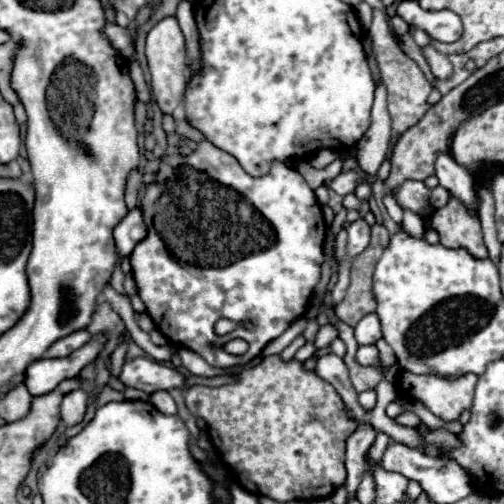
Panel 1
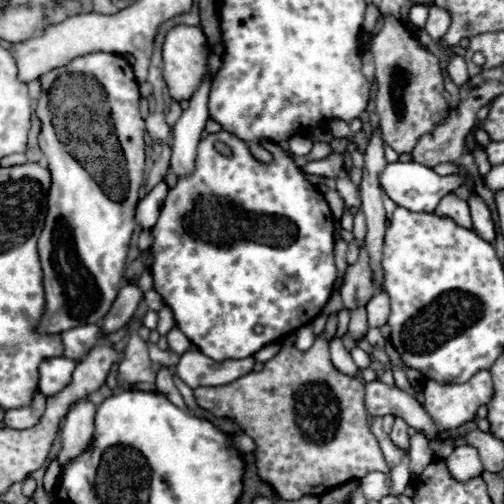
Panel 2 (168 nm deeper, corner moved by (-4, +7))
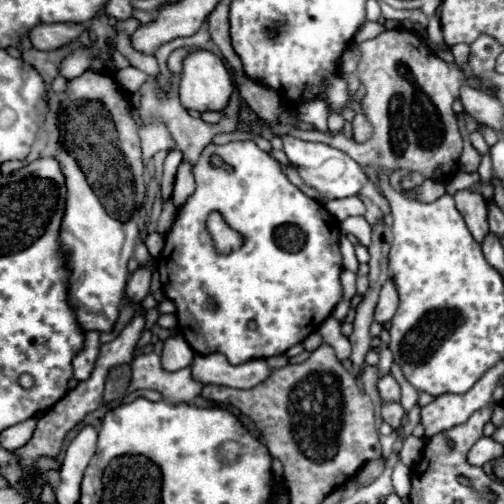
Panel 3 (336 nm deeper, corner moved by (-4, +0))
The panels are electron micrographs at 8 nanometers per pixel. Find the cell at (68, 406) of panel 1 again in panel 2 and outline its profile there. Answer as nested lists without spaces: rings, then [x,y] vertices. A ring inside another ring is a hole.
[[[88,399],[76,401],[68,411],[62,425],[62,449],[58,453],[60,467],[74,461],[90,447],[94,433],[94,413],[96,407]]]

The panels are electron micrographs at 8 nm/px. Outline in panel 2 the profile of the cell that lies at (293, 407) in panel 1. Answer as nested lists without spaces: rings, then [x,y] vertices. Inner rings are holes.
[[[318,337],[308,351],[298,351],[296,347],[282,347],[276,357],[272,357],[270,361],[266,361],[266,365],[264,365],[262,371],[252,371],[252,373],[248,373],[248,375],[244,375],[244,377],[240,377],[240,379],[236,379],[234,383],[228,383],[228,385],[198,387],[198,389],[194,389],[194,397],[196,397],[196,401],[198,401],[200,407],[212,411],[216,417],[232,417],[232,419],[236,419],[238,425],[254,439],[254,443],[256,443],[256,467],[258,467],[258,473],[280,495],[280,499],[284,499],[284,501],[294,501],[294,499],[300,499],[300,497],[306,497],[306,495],[320,497],[320,495],[326,493],[328,481],[330,481],[330,489],[334,489],[334,487],[338,487],[342,483],[348,483],[352,479],[362,479],[370,471],[382,471],[382,473],[388,471],[388,465],[384,461],[382,449],[378,445],[378,439],[374,437],[374,433],[368,427],[368,413],[366,413],[366,407],[364,407],[364,385],[362,385],[362,397],[360,397],[360,381],[356,377],[348,377],[348,375],[340,373],[332,365],[330,351],[328,351],[328,341],[324,337]]]

